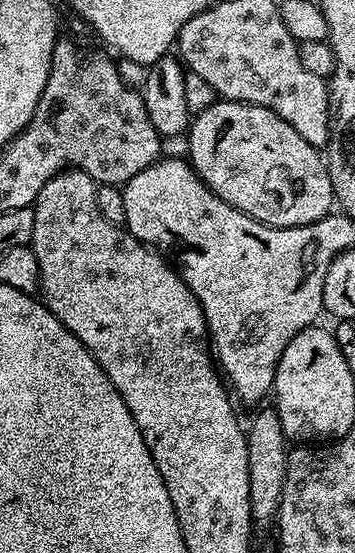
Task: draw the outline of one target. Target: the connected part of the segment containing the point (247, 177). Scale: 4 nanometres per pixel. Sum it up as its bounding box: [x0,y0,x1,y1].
[186,100,334,230]

